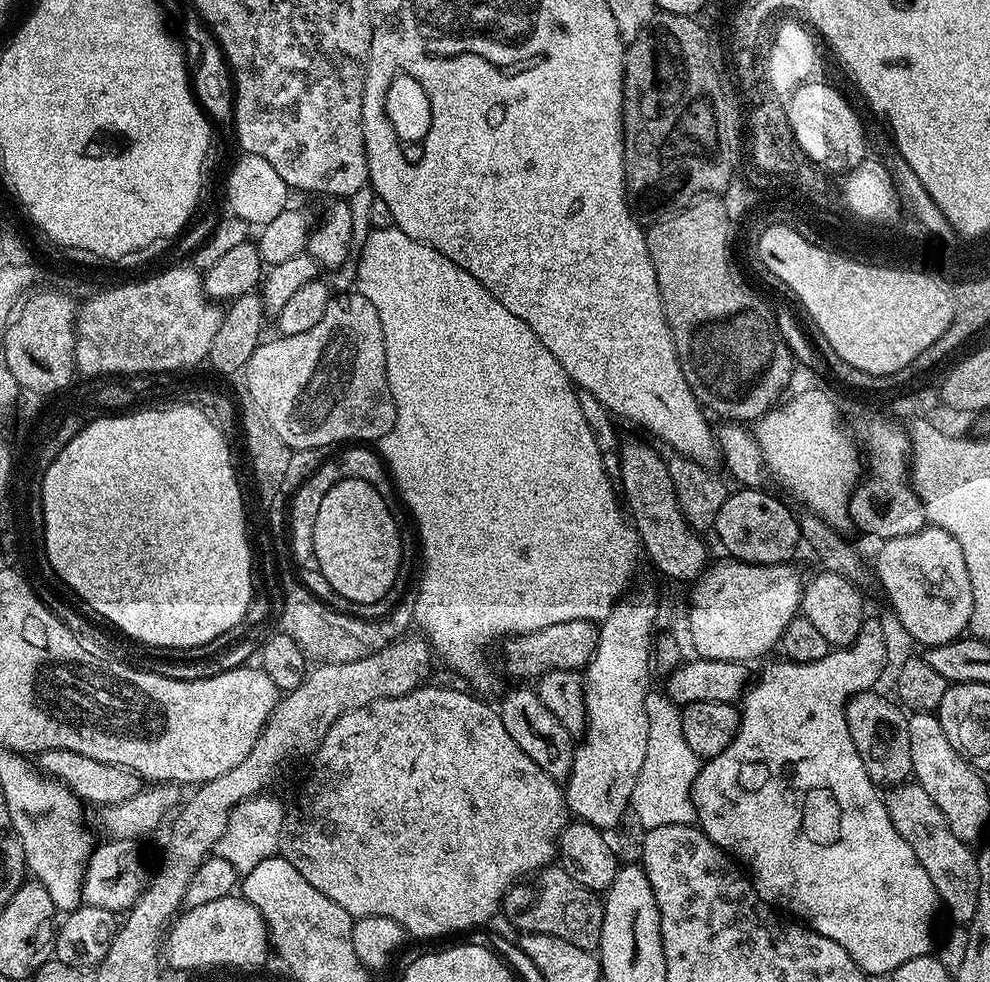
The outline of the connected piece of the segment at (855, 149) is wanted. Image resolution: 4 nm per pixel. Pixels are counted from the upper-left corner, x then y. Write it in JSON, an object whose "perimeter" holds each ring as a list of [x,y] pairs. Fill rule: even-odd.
{"perimeter":[[[804,82],[789,95],[787,106],[792,109],[789,124],[795,140],[823,171],[846,174],[867,157],[866,136],[861,120],[847,100],[830,85]]]}

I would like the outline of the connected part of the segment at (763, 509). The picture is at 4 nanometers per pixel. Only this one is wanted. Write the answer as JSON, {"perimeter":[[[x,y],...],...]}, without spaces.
{"perimeter":[[[741,487],[722,502],[714,535],[720,539],[727,555],[748,564],[786,564],[793,558],[796,547],[802,544],[800,521],[782,501],[759,487]]]}

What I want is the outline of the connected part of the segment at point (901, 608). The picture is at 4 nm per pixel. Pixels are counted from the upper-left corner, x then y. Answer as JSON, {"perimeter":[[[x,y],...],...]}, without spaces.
{"perimeter":[[[925,526],[918,534],[906,534],[906,538],[890,538],[889,540],[883,541],[879,547],[880,549],[876,552],[876,568],[874,566],[875,579],[880,579],[885,592],[892,599],[893,606],[891,607],[898,610],[902,624],[906,626],[907,630],[913,636],[915,643],[920,646],[924,644],[923,647],[929,649],[939,644],[950,642],[951,640],[961,639],[969,631],[968,623],[970,622],[970,614],[974,610],[974,590],[970,586],[970,570],[966,570],[966,554],[962,554],[962,546],[958,546],[958,538],[950,535],[945,528]]]}

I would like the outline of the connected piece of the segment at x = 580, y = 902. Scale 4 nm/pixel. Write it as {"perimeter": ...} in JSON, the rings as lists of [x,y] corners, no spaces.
{"perimeter":[[[559,866],[541,868],[535,880],[536,888],[532,884],[524,884],[528,882],[517,882],[504,896],[503,915],[508,915],[517,933],[554,934],[566,942],[574,942],[574,946],[579,948],[599,949],[604,917],[601,897],[586,886],[574,882],[574,878],[570,878],[570,874],[566,874],[566,870]]]}

